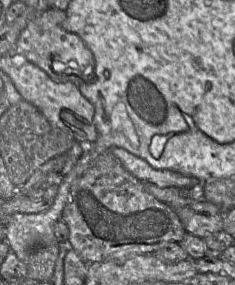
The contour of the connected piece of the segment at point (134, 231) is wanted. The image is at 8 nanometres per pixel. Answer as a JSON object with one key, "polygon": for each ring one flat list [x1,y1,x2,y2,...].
{"polygon":[[110,152,102,153,94,163,79,179,77,179,71,186,67,203,61,215,63,220,69,228,68,243,77,254,86,262,103,262,103,261,124,261,125,259,137,255,154,253,168,242,179,243,186,234,186,231,176,213,176,211,169,205,157,200,154,196,149,194,142,186,142,182,135,176,130,174,119,162,119,160]]}

